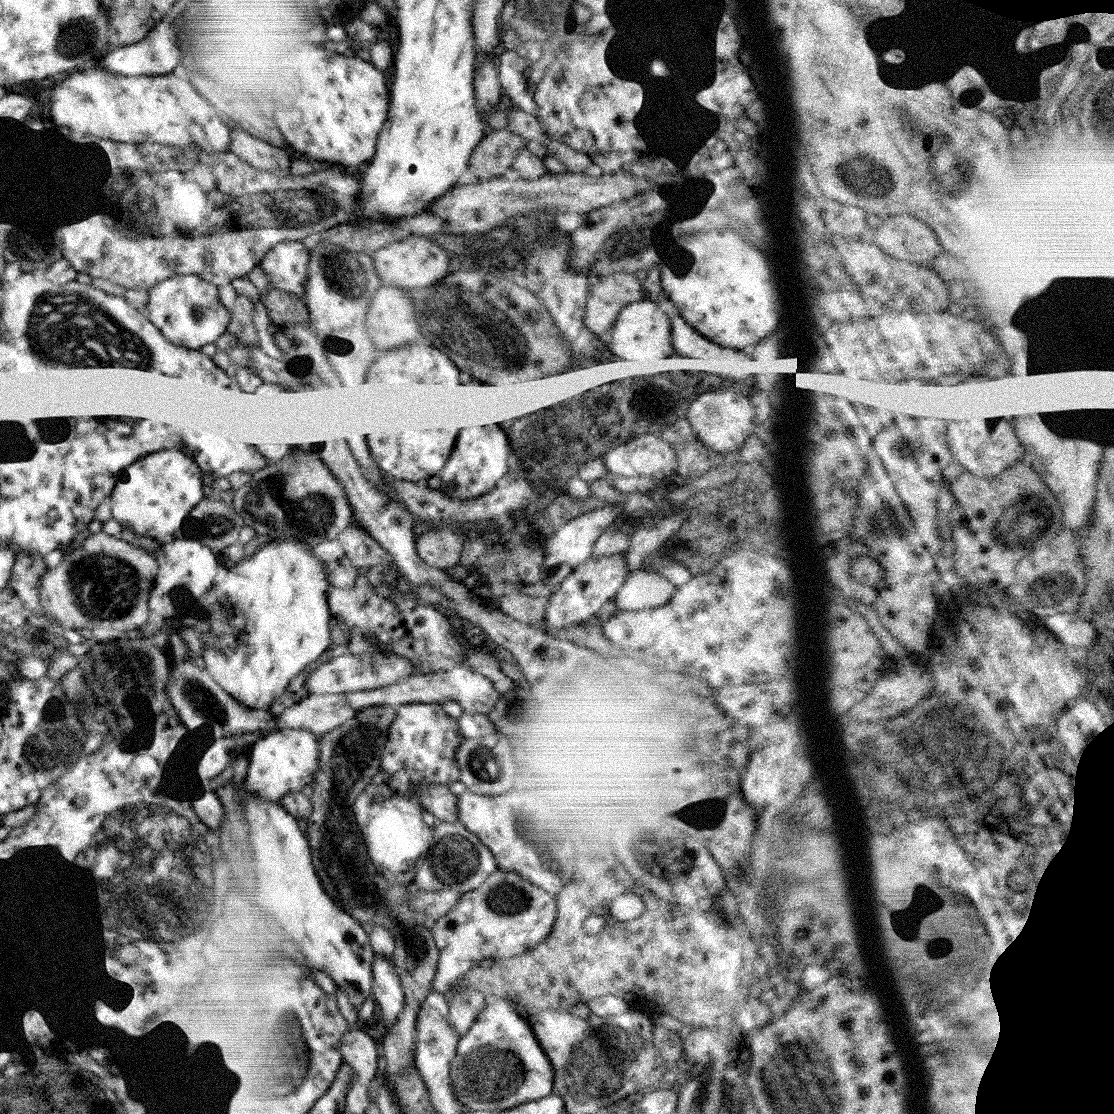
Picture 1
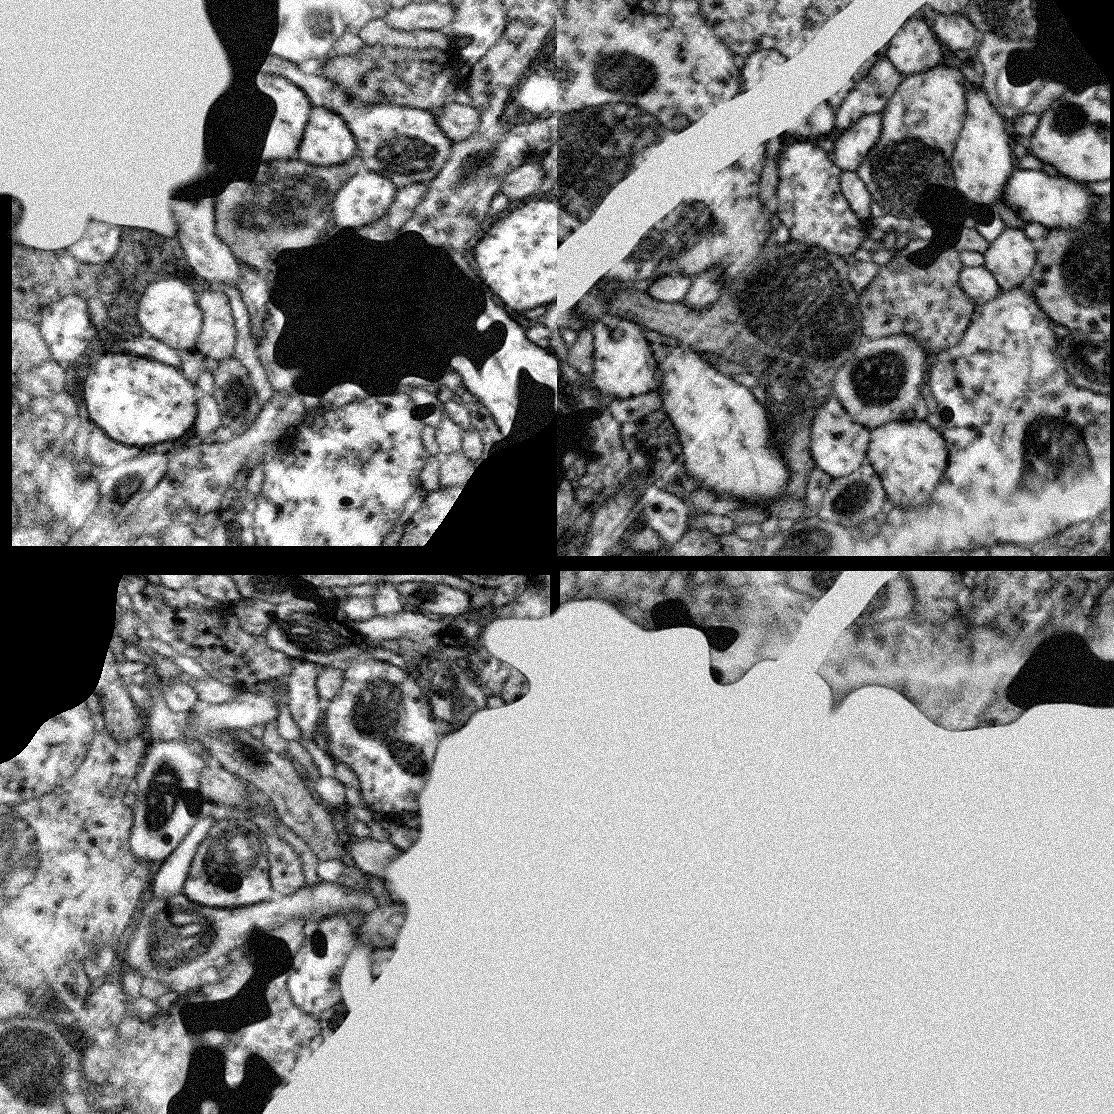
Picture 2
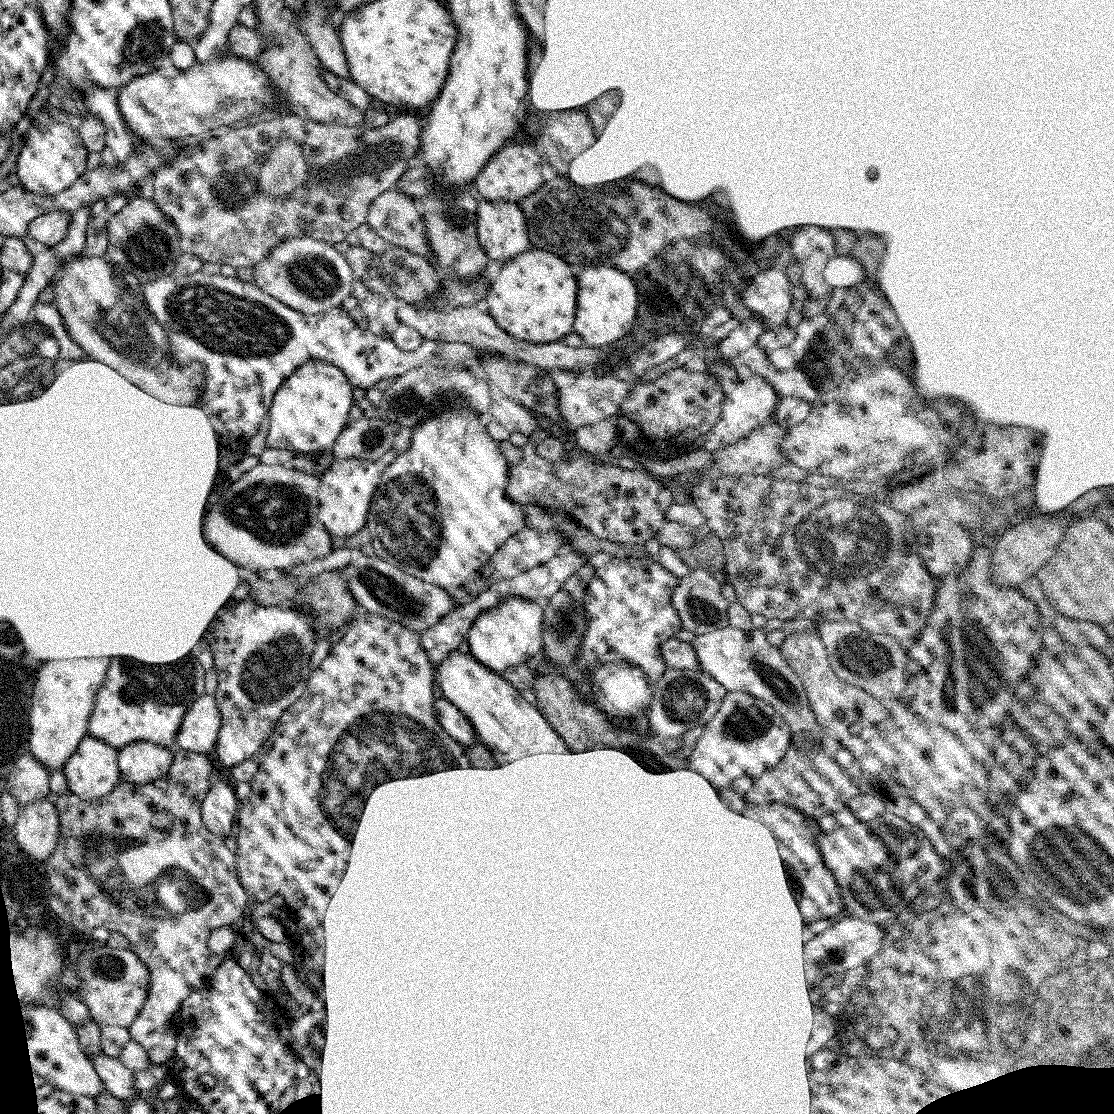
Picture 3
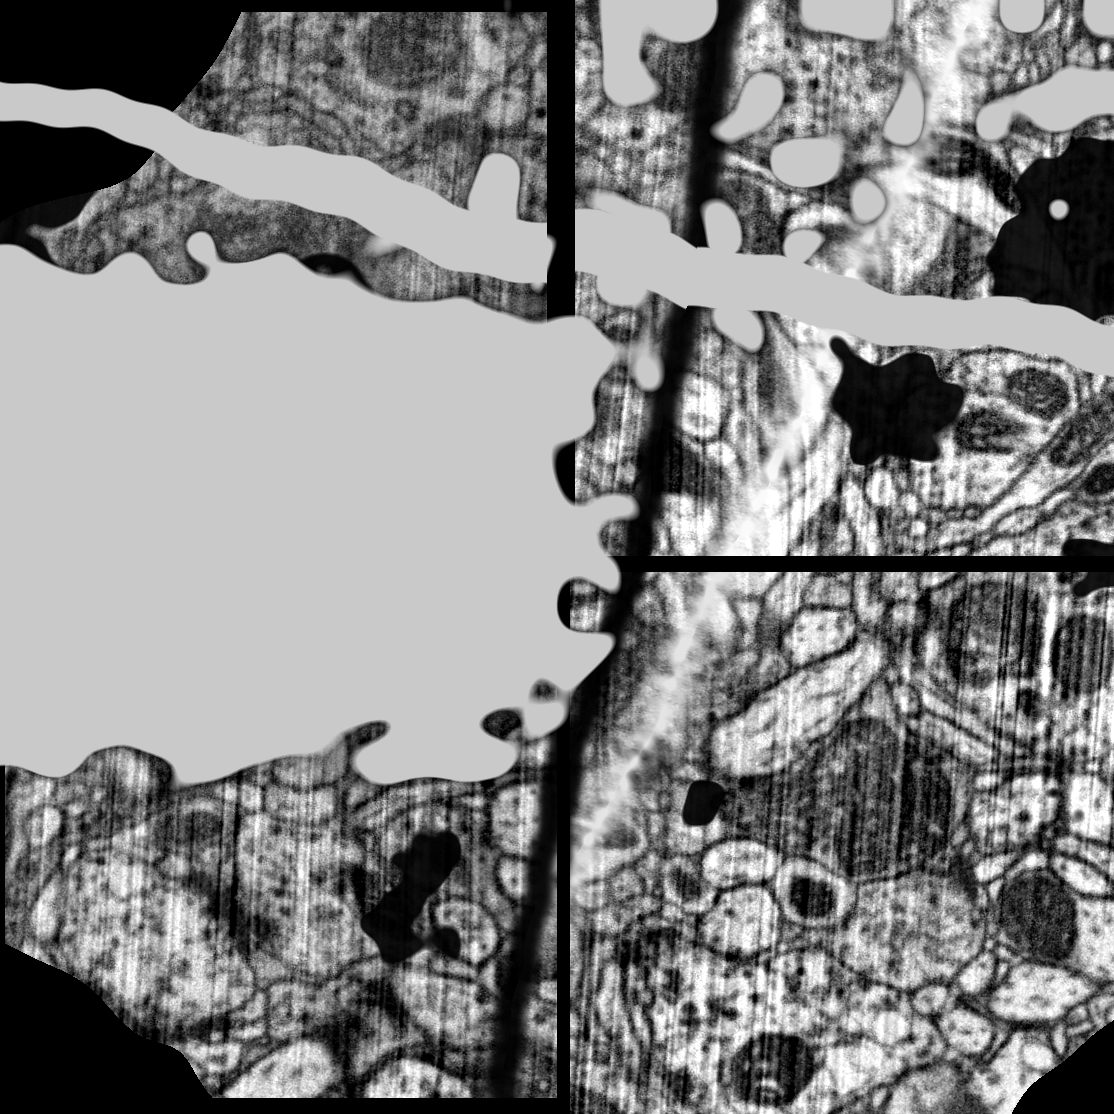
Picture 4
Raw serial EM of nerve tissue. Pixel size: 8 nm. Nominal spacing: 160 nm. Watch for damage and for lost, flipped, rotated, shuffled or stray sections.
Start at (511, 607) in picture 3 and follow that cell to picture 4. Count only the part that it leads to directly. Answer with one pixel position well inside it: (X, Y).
(815, 633)

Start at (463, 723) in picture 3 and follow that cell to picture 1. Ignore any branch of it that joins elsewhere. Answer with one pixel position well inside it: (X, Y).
(205, 805)

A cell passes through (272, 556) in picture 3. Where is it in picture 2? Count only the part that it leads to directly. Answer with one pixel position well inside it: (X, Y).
(880, 381)

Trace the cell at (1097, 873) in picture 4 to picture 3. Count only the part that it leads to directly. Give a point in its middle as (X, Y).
(200, 729)

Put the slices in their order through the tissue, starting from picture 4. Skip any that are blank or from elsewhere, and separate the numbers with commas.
4, 2, 1, 3

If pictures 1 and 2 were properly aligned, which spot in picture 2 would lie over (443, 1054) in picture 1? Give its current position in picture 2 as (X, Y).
(276, 841)

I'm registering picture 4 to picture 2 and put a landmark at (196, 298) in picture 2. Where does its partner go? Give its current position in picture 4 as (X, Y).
(329, 774)

